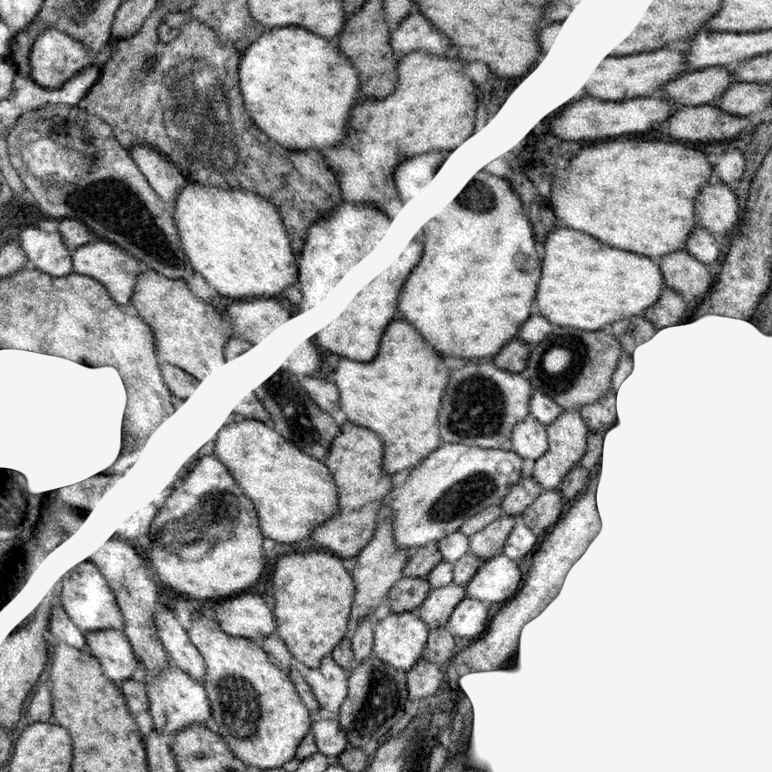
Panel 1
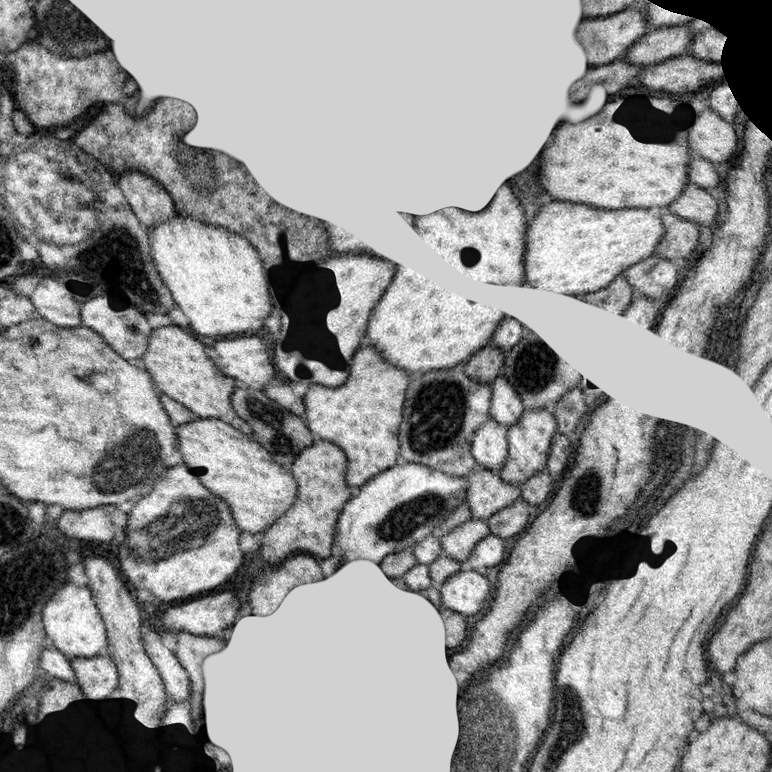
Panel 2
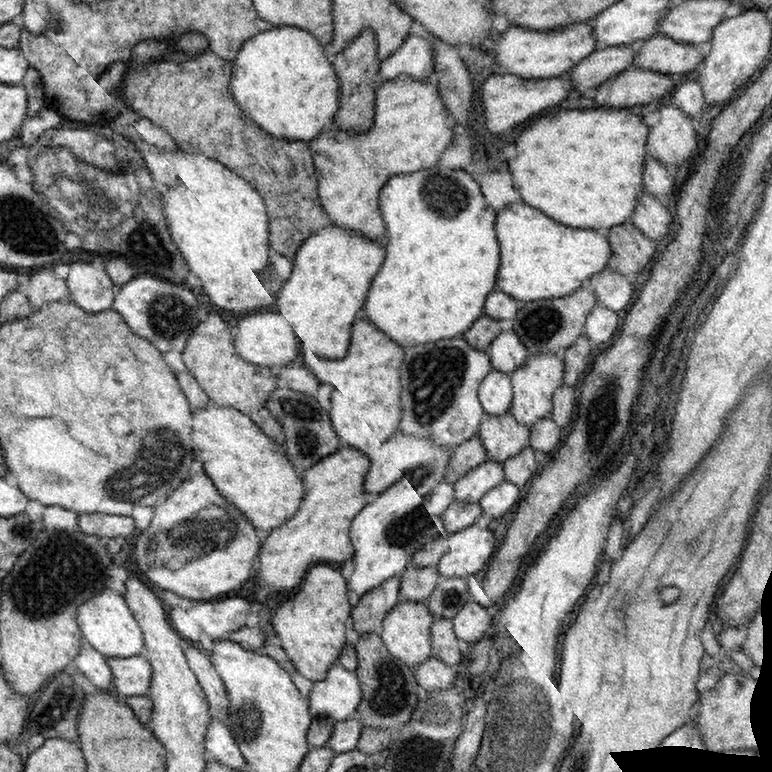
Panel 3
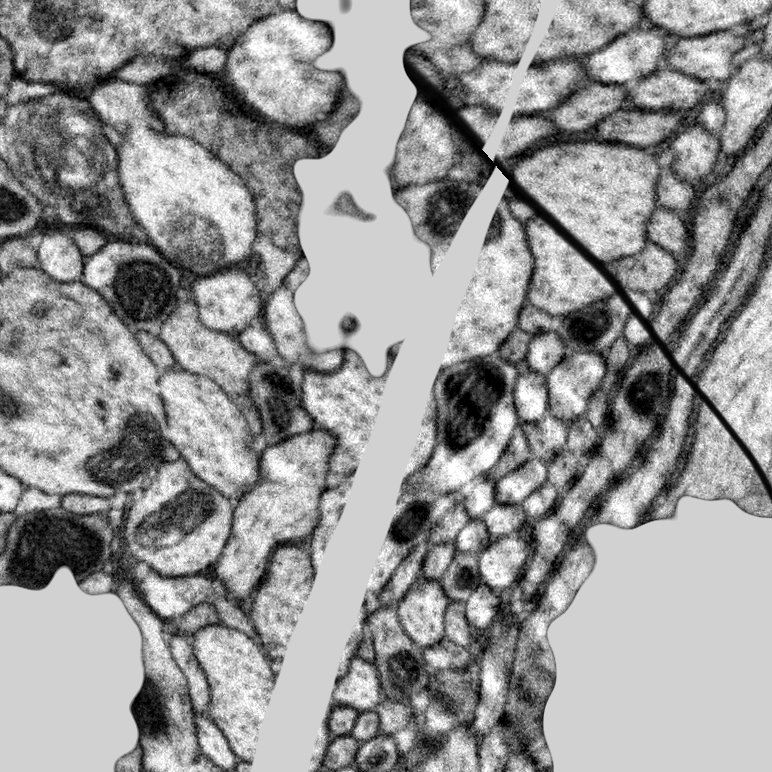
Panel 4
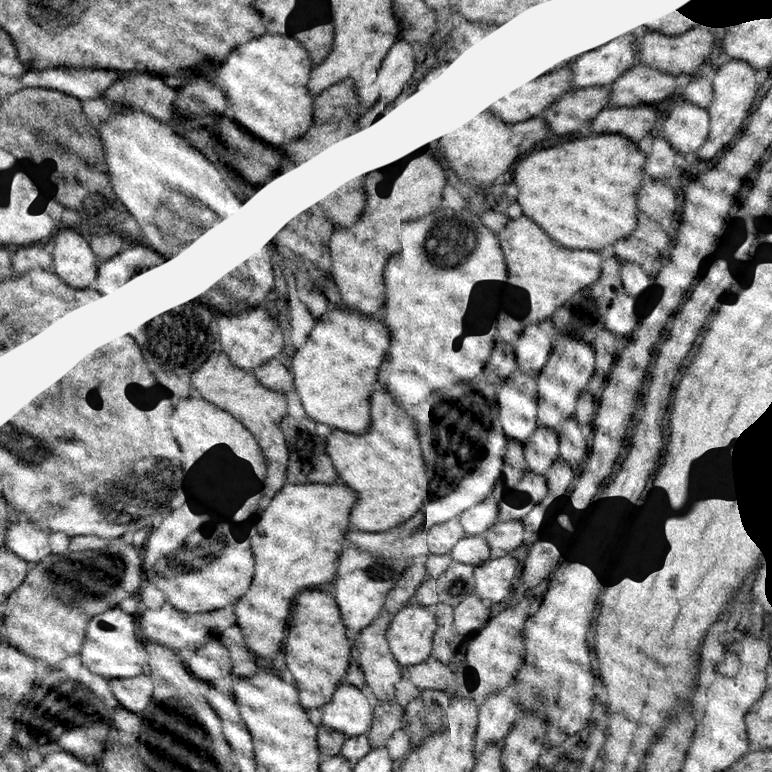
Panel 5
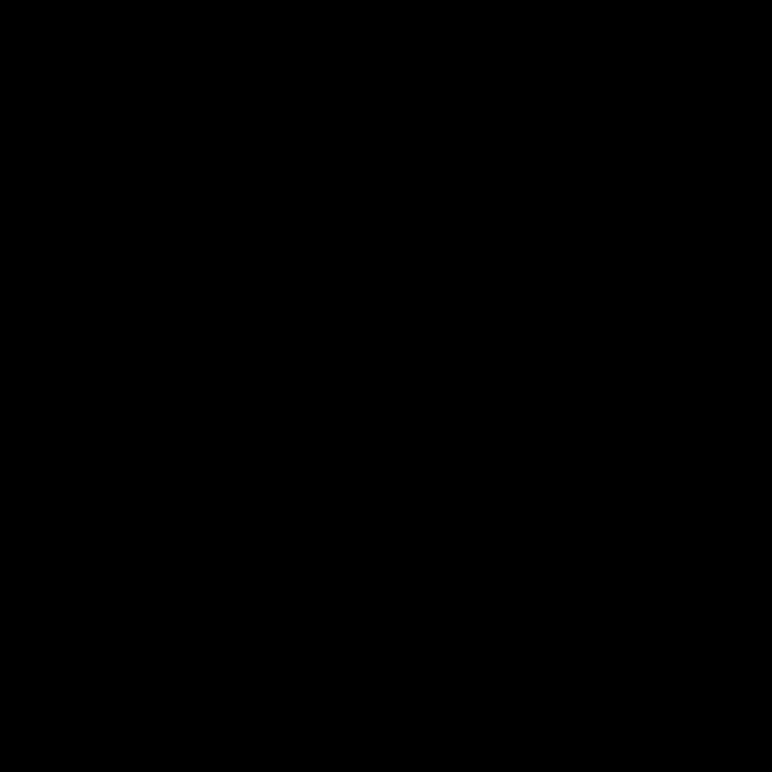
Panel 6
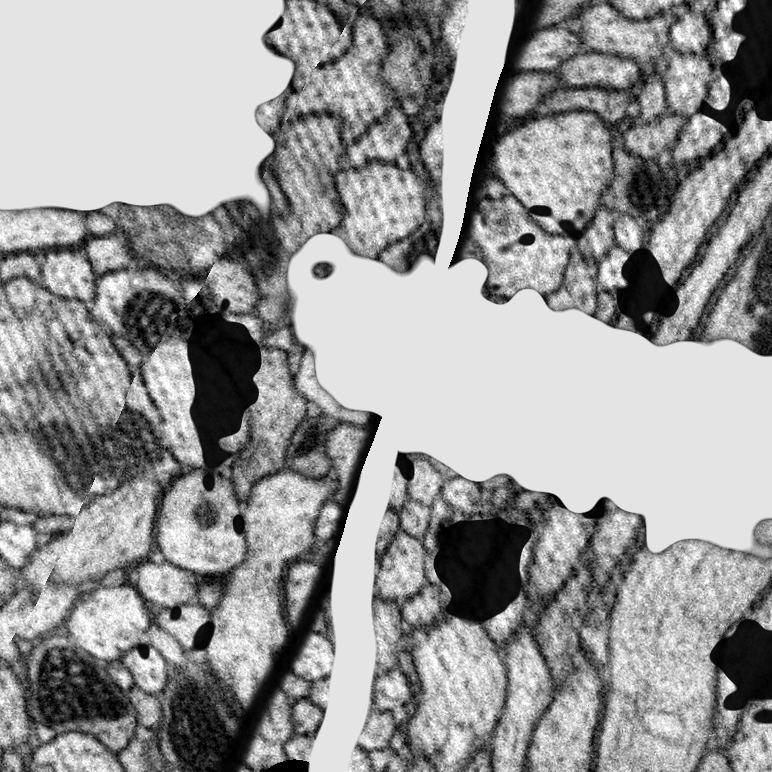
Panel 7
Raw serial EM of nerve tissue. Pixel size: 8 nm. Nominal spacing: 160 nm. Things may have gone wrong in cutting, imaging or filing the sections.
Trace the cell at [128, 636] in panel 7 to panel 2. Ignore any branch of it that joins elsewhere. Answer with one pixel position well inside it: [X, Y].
[71, 616]

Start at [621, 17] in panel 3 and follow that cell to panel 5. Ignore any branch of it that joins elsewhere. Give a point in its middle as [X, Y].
[599, 68]

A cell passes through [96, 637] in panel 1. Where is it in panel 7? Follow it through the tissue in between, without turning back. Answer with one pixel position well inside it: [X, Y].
[147, 664]

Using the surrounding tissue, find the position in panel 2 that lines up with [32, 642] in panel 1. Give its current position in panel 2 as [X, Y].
[9, 660]

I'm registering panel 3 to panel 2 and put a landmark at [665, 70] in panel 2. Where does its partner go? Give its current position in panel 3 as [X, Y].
[635, 80]

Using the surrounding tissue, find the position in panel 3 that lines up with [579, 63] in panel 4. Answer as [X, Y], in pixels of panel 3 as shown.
[566, 34]

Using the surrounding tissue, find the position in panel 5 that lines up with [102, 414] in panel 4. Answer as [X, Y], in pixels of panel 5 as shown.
[120, 456]

